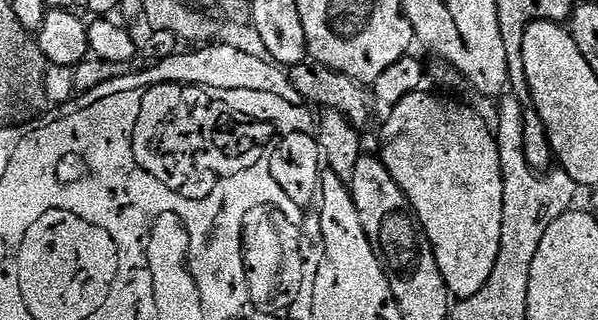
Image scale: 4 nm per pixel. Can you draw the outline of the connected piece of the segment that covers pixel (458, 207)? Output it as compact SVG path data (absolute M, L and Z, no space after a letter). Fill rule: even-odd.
M420 90L409 94L401 103L394 105L390 109L391 117L387 120L387 125L383 128L383 152L381 159L384 166L393 174L397 186L407 196L411 209L415 211L416 218L421 222L425 234L431 243L433 254L437 258L437 266L441 270L441 278L445 278L445 286L448 293L456 301L473 298L489 282L489 274L493 274L493 266L497 262L497 254L501 246L501 230L503 229L503 175L501 174L501 158L499 157L499 144L495 141L495 134L492 125L487 125L477 113L471 108L466 108L463 104L458 104L455 100L442 100L439 96L430 96L427 90Z

